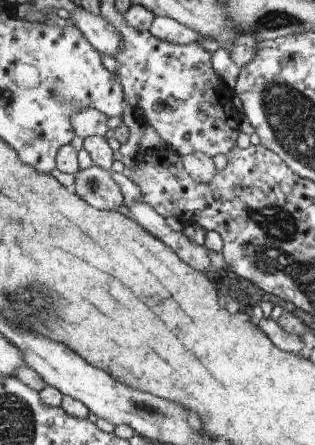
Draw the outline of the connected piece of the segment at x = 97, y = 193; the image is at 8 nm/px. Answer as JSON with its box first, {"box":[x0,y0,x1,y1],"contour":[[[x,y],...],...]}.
{"box":[74,164,124,210],"contour":[[[92,164],[86,169],[79,168],[74,177],[75,192],[93,208],[123,210],[124,198],[112,171]]]}

